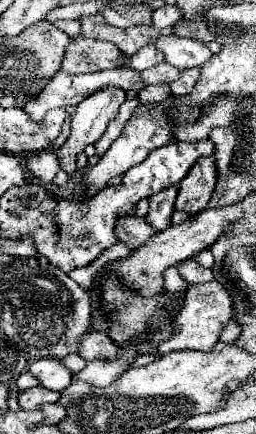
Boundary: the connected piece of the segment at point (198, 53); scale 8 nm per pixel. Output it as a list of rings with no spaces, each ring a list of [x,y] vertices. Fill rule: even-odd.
[[[177,35],[159,37],[153,43],[157,43],[157,49],[165,49],[167,63],[175,67],[201,67],[213,55],[201,41]]]

